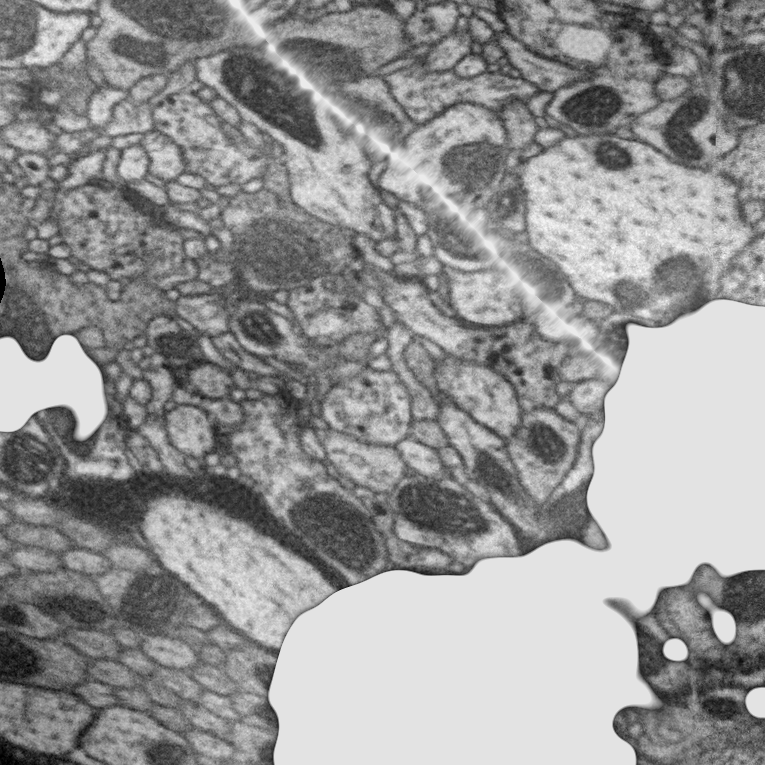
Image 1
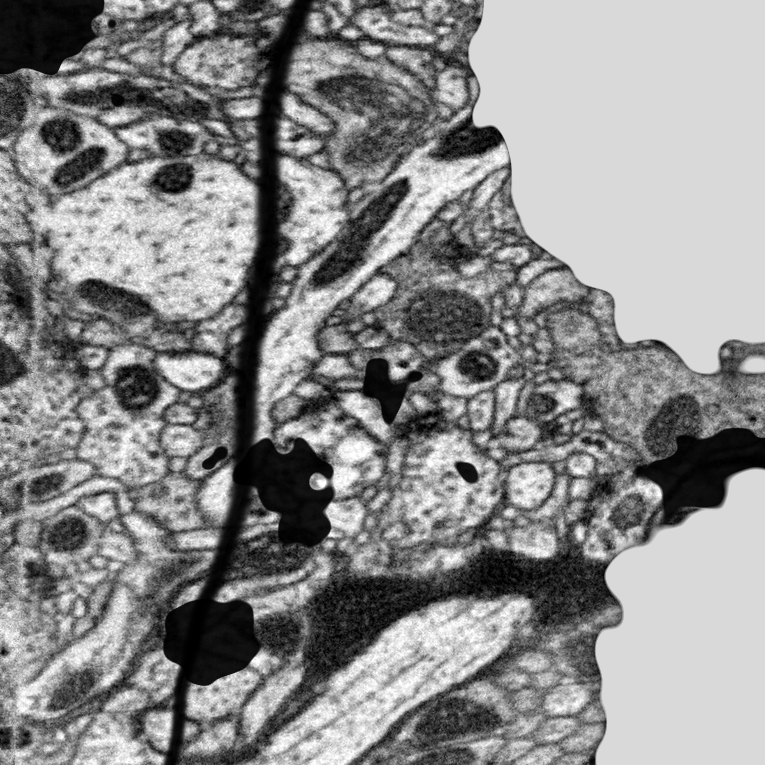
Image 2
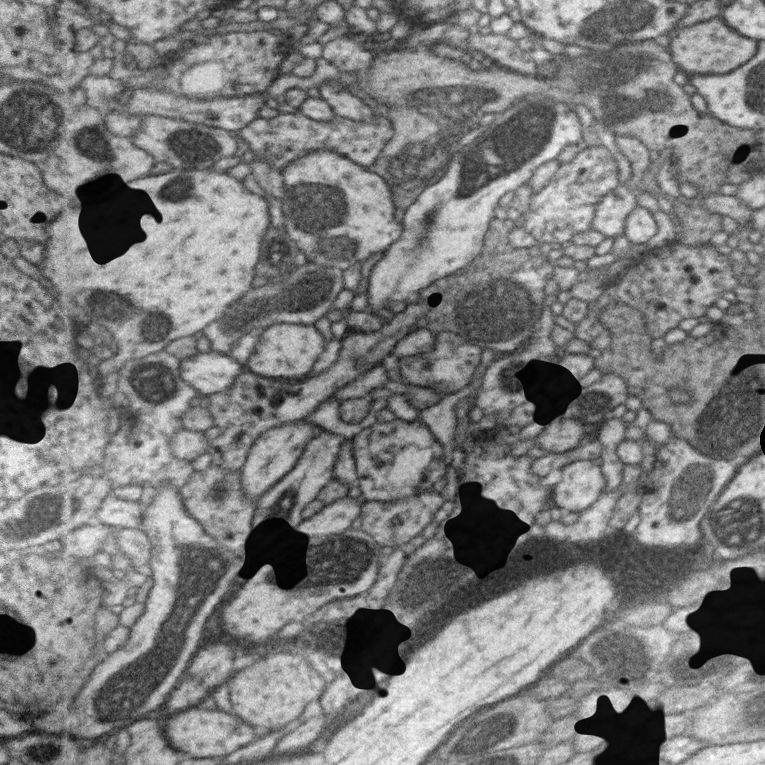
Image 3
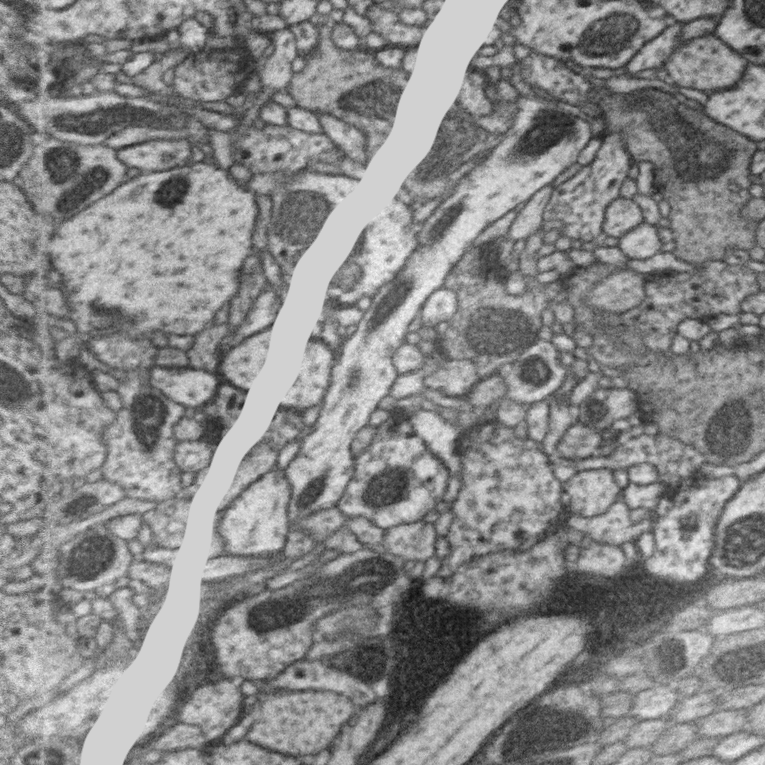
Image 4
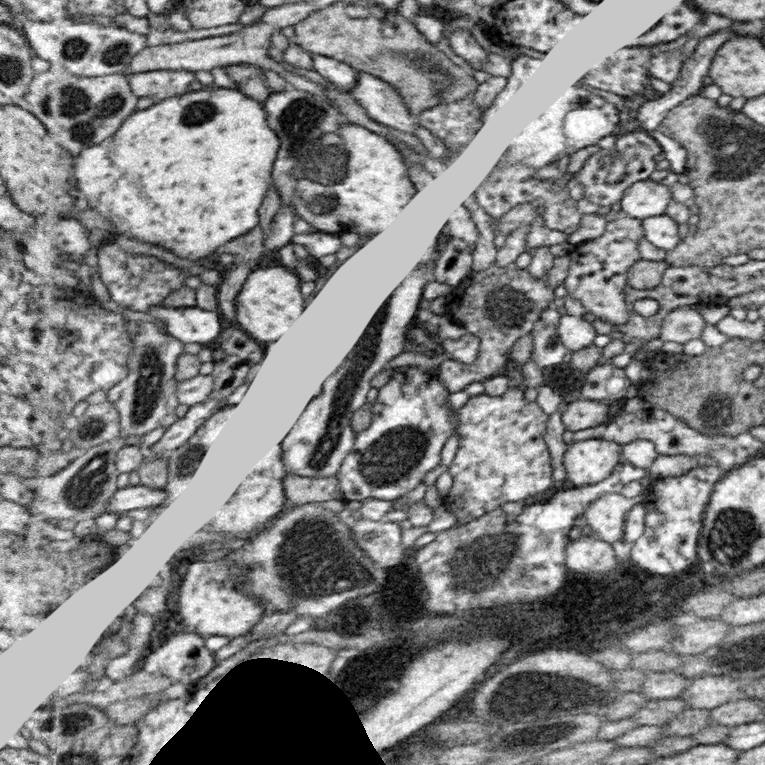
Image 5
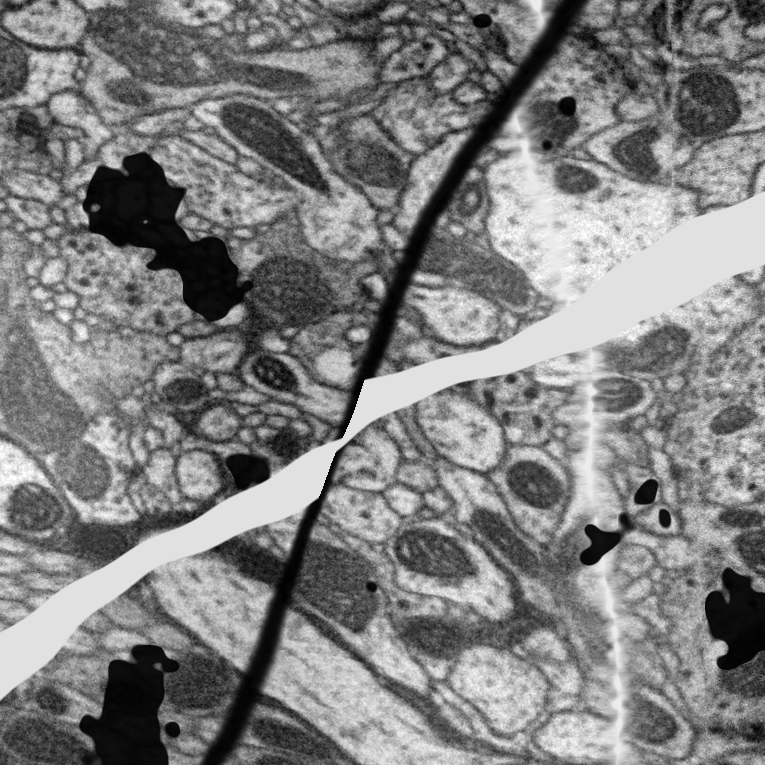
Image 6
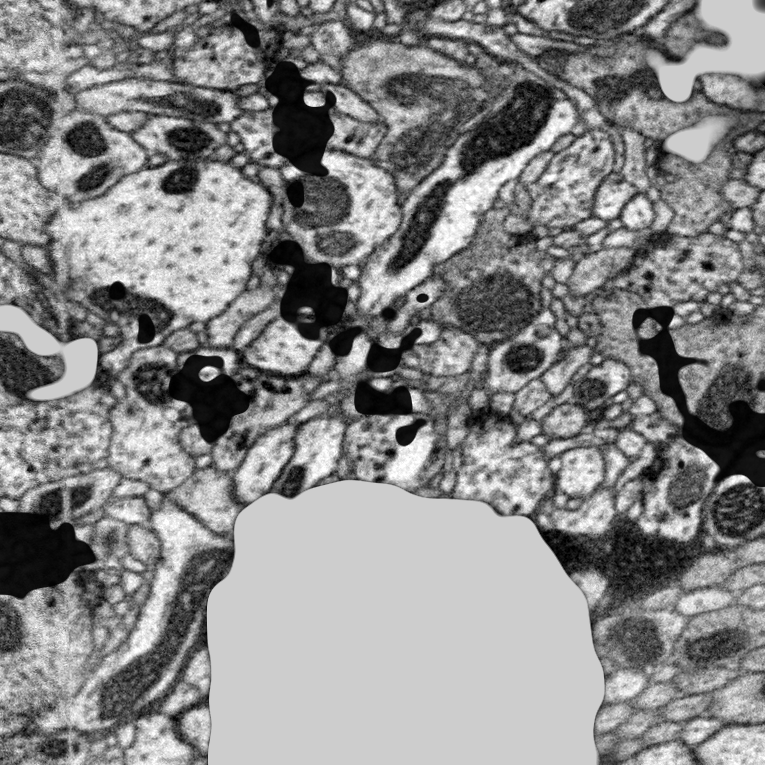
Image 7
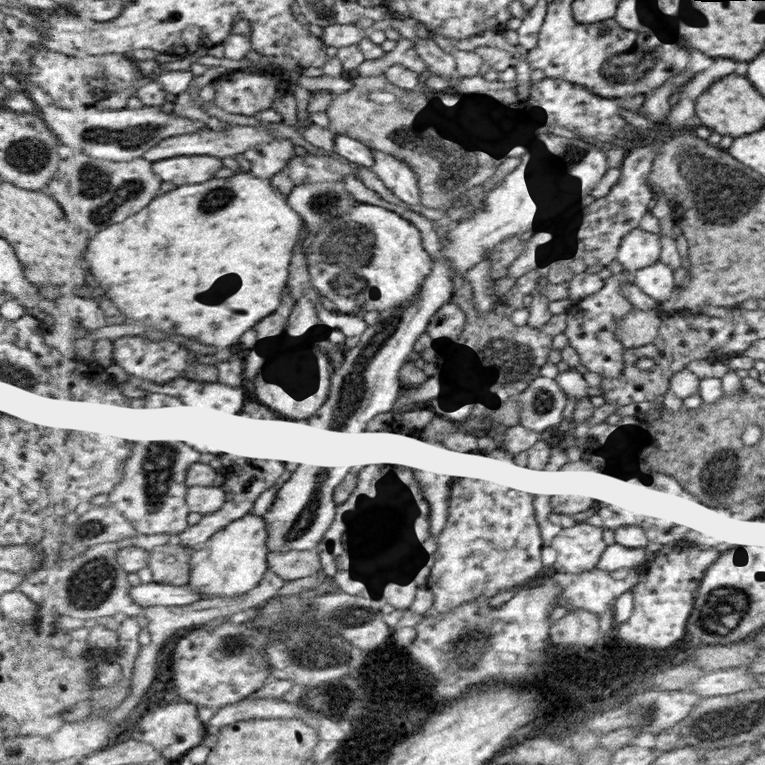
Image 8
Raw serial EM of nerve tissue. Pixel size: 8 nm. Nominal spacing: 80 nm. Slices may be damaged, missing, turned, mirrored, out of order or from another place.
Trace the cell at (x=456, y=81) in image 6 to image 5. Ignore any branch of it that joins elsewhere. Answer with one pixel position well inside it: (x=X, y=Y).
(x=381, y=100)

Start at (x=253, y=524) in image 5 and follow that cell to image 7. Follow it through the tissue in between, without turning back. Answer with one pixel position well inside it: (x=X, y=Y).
(x=252, y=482)

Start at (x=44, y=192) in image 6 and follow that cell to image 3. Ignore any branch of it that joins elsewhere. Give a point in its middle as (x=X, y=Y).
(x=762, y=190)

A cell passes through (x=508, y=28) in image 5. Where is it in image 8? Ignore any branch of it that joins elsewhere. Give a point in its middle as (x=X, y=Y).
(x=553, y=102)

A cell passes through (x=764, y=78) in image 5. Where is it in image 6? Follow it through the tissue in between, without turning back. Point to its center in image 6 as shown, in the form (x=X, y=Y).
(x=51, y=22)

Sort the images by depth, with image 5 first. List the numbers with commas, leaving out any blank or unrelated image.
5, 8, 4, 2, 7, 3, 1, 6

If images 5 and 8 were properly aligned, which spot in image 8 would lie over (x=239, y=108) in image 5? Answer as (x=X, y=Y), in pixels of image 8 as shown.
(x=267, y=192)

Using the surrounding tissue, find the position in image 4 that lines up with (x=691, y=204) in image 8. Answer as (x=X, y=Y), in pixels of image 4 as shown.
(x=674, y=169)

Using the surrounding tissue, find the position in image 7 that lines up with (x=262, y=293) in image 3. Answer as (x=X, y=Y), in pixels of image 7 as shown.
(x=258, y=285)

